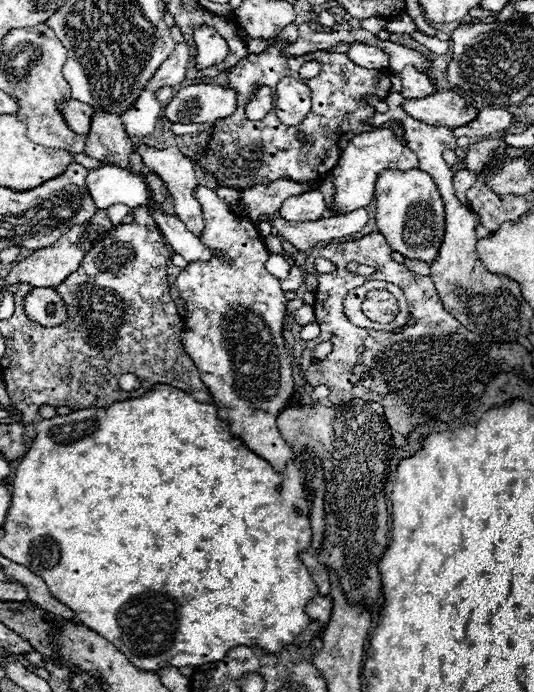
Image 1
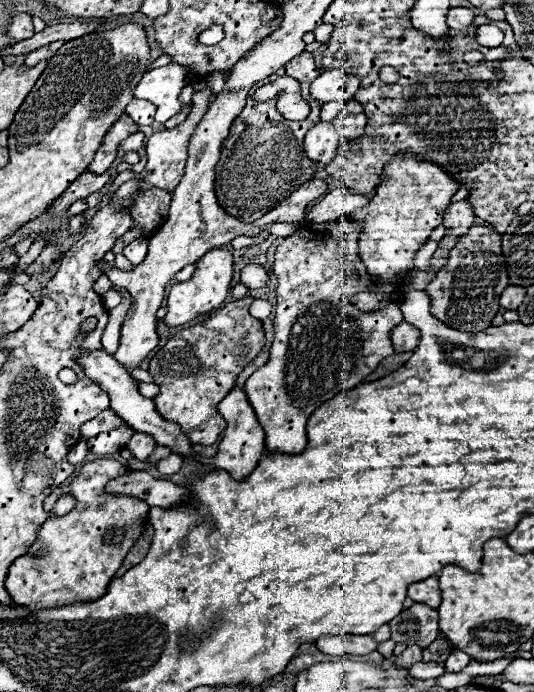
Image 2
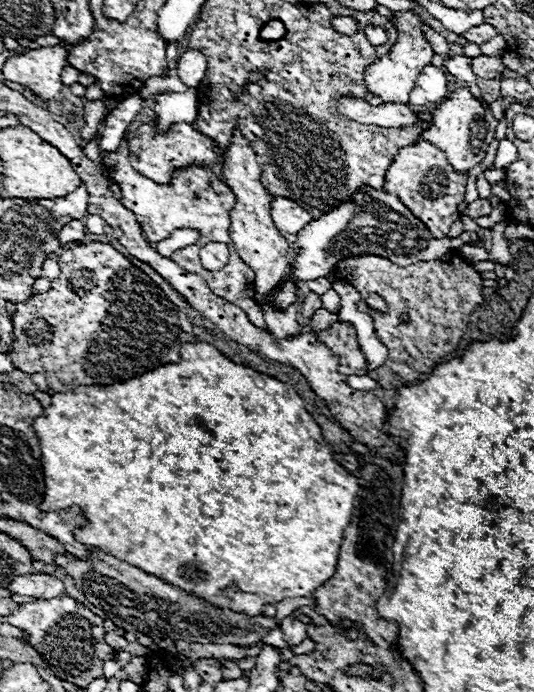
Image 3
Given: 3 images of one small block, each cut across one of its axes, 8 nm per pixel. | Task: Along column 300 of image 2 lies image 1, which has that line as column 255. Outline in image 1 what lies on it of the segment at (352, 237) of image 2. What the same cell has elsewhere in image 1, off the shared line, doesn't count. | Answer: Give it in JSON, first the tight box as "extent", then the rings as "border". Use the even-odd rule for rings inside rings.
{"extent":[174,186,300,470],"border":[[[198,186],[194,196],[200,202],[202,218],[204,218],[204,230],[200,234],[200,242],[208,246],[212,252],[222,250],[224,258],[212,256],[208,262],[188,264],[176,276],[174,286],[178,288],[186,310],[184,314],[186,326],[184,332],[180,334],[182,338],[180,342],[184,344],[188,356],[194,360],[202,382],[208,386],[220,418],[232,424],[232,434],[244,438],[244,444],[248,444],[250,450],[254,450],[264,460],[268,460],[274,470],[282,470],[290,458],[300,464],[290,444],[282,440],[276,428],[276,416],[292,396],[294,382],[292,382],[292,354],[286,348],[286,340],[284,340],[284,316],[286,316],[288,298],[284,296],[278,278],[274,278],[264,266],[270,252],[254,222],[234,214],[230,206],[216,196],[214,190],[206,186]]]}

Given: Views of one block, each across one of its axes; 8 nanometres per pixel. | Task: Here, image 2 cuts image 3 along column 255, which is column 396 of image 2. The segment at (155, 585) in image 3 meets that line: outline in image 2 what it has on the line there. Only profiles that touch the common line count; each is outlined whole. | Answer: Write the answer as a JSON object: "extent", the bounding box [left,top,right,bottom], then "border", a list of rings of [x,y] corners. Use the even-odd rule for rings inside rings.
{"extent":[390,602,438,648],"border":[[[416,602],[390,622],[390,630],[390,640],[404,642],[406,646],[426,648],[438,636],[438,612],[426,604]]]}

